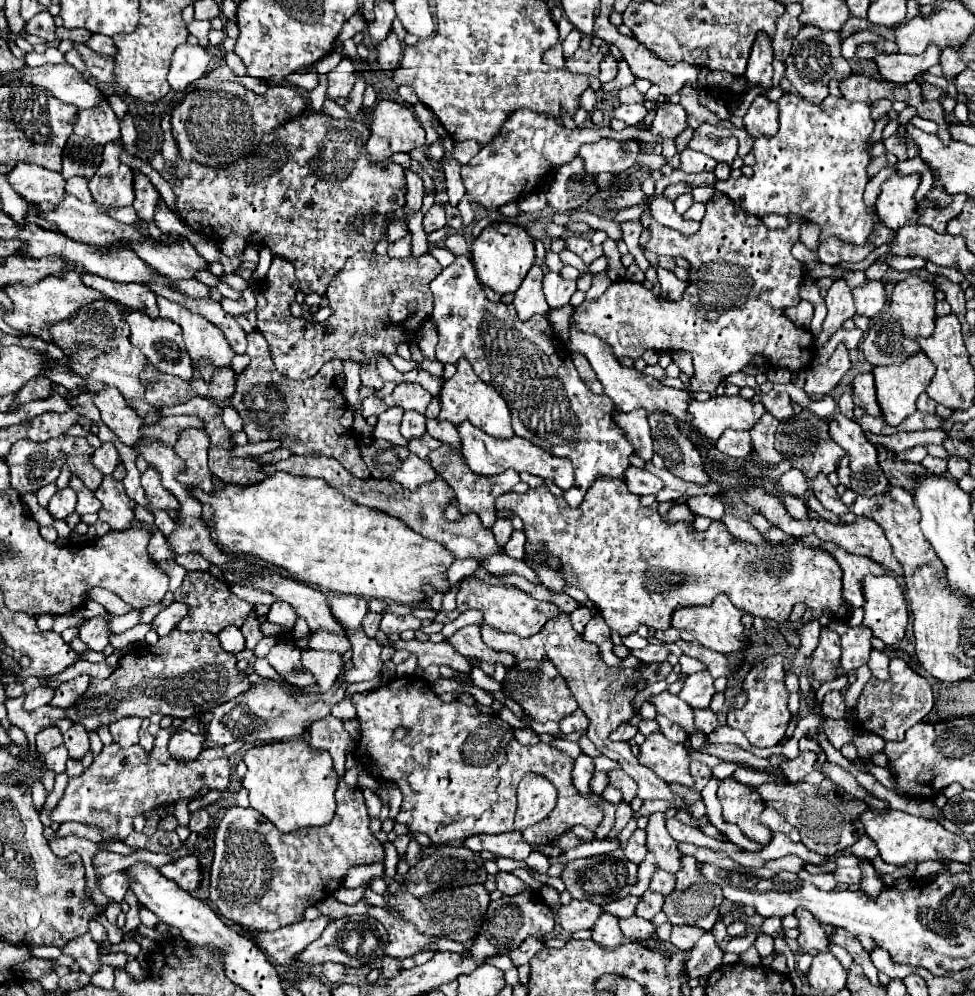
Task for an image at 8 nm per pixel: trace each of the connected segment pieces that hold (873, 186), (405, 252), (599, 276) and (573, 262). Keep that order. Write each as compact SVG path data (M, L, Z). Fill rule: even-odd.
M895 166L883 168L873 180L867 182L867 188L865 188L865 192L863 192L863 202L865 202L869 208L875 208L875 200L877 200L879 192L881 192L881 184L883 184L891 174L895 174Z
M407 234L403 240L389 244L389 252L387 254L391 258L407 258L407 256L411 256L411 236Z
M606 271L589 275L592 277L592 286L586 292L586 300L592 300L600 297L613 283L609 278L607 278Z
M565 249L559 253L560 259L564 265L570 265L577 268L580 272L584 272L587 269L587 266L582 262L582 260L572 253L571 251Z

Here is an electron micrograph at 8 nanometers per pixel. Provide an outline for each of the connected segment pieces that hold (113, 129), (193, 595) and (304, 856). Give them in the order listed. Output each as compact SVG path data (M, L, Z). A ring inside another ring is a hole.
M99 104L97 108L91 110L81 110L75 122L75 134L87 136L101 146L109 142L119 142L121 140L119 118L115 116L109 104Z
M187 572L183 584L173 592L173 598L177 602L183 602L189 606L189 614L179 622L179 630L183 632L211 632L211 634L219 634L225 626L243 626L245 618L251 612L251 604L237 598L223 582L219 582L217 578L213 578L209 572Z
M325 716L323 720L317 720L309 728L311 740L319 750L327 750L333 759L334 769L339 776L339 788L335 792L337 796L337 812L331 820L331 824L325 824L323 828L303 828L293 834L281 834L263 814L255 812L253 808L229 808L219 822L219 828L215 832L215 860L211 868L211 888L209 898L215 906L215 910L227 918L229 922L241 926L241 930L251 938L255 932L267 932L267 930L279 930L283 926L295 924L303 920L303 910L309 906L319 904L323 898L331 896L333 890L339 888L349 868L359 864L371 864L385 858L385 846L371 834L369 830L369 814L365 806L365 798L361 788L349 786L343 782L345 774L345 761L347 752L353 750L353 738L345 732L343 722Z

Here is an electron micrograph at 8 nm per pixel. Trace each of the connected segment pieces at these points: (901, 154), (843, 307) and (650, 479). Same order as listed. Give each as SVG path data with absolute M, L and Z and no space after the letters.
M897 134L892 135L884 141L885 148L897 157L897 161L908 159L905 143L899 140Z
M843 278L833 282L833 286L829 288L829 292L825 296L825 302L827 302L827 315L821 333L815 337L815 347L817 349L829 340L831 333L835 333L841 327L840 325L855 314L851 288L847 286L847 282Z
M633 466L627 468L625 482L629 486L629 492L633 492L637 496L657 494L663 488L663 482L655 474L647 472L645 468L633 468Z

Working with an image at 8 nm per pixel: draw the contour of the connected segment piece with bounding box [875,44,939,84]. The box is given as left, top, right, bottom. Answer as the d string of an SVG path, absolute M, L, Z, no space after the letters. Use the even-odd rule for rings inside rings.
M931 44L919 56L911 56L911 54L877 54L875 56L875 64L879 68L881 78L895 84L913 82L921 72L929 70L937 62L939 62L939 48L935 44Z

